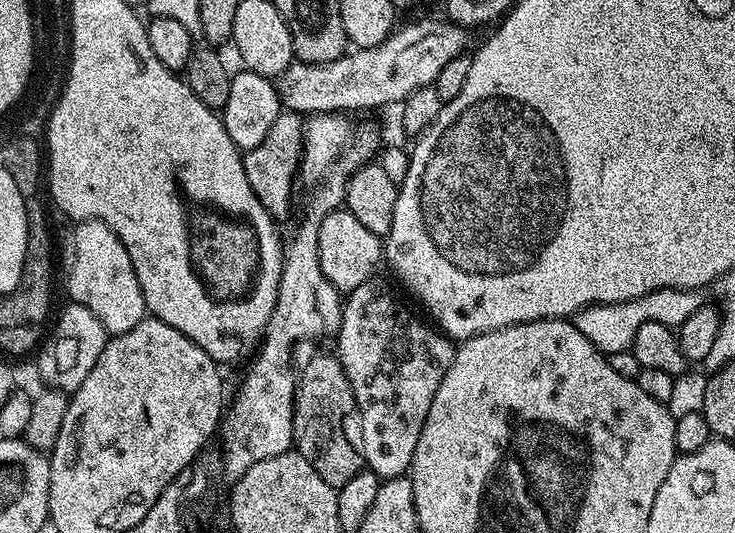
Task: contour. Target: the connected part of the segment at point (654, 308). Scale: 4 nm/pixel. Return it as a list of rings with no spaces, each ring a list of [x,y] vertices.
[[[663,288],[657,292],[646,294],[642,298],[627,300],[621,304],[592,304],[576,313],[574,323],[582,334],[600,352],[605,354],[618,350],[629,350],[634,342],[634,334],[638,334],[642,322],[662,322],[669,326],[679,326],[690,318],[694,310],[698,310],[702,303],[701,293],[696,290],[682,288]]]

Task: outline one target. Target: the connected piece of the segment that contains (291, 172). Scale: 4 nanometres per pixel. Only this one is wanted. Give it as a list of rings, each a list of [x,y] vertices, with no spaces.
[[[282,114],[274,122],[270,134],[258,142],[256,148],[243,153],[246,178],[250,181],[250,190],[258,196],[258,202],[273,216],[280,218],[292,208],[292,187],[297,187],[300,171],[300,155],[304,149],[305,121],[296,114]]]

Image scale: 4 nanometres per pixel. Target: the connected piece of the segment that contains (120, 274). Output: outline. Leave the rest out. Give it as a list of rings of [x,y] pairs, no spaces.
[[[90,220],[79,225],[76,237],[72,240],[72,269],[68,272],[68,292],[71,303],[86,306],[102,322],[102,326],[112,336],[126,330],[134,330],[140,320],[145,319],[146,309],[142,298],[142,286],[138,286],[138,274],[134,274],[134,262],[126,254],[126,246],[113,232],[99,220]]]

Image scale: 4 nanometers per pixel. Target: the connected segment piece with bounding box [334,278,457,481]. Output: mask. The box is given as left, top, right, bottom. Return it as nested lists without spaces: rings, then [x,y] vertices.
[[[380,278],[362,282],[362,286],[358,286],[352,292],[347,293],[342,304],[340,331],[334,340],[334,343],[336,343],[334,352],[335,355],[340,357],[340,365],[342,370],[346,370],[346,378],[350,378],[350,390],[354,394],[354,402],[356,403],[354,412],[357,417],[360,415],[360,440],[358,436],[360,455],[364,457],[367,471],[373,472],[380,477],[381,481],[393,480],[394,477],[405,475],[411,469],[414,446],[418,446],[418,434],[422,434],[422,426],[426,422],[426,413],[430,410],[430,402],[434,402],[434,394],[438,391],[438,382],[442,382],[446,370],[450,370],[450,362],[454,362],[457,345],[449,340],[443,332],[433,327],[427,319],[424,320],[419,320],[406,305],[400,304],[399,298],[380,281]]]

